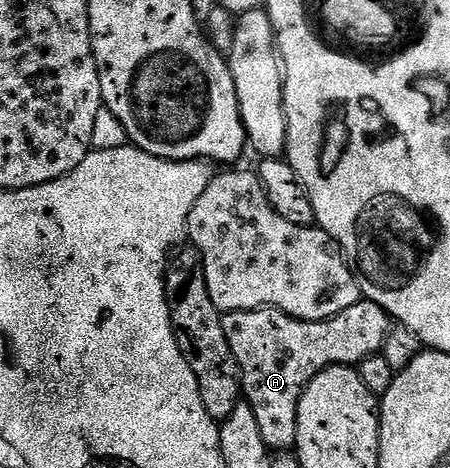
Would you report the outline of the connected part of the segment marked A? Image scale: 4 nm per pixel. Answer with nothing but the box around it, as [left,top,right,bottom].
[222,300,392,452]

